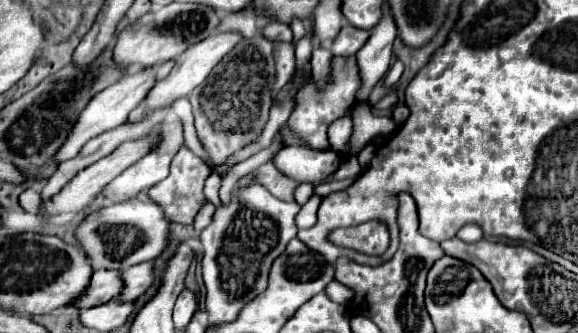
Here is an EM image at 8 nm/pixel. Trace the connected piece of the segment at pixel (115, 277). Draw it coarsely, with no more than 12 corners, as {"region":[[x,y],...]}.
{"region":[[96,270],[78,308],[92,308],[122,294],[118,270]]}

